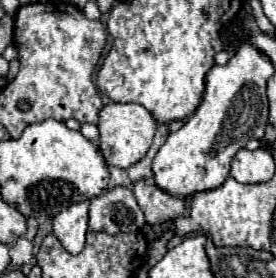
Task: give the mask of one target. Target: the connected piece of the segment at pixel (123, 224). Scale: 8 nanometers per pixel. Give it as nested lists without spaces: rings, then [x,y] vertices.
[[[127,187],[107,189],[91,201],[89,231],[103,231],[115,235],[121,231],[139,231],[143,225],[143,211],[135,201],[133,191]]]

